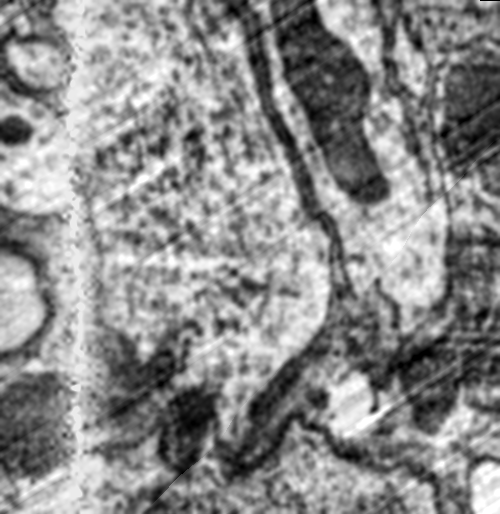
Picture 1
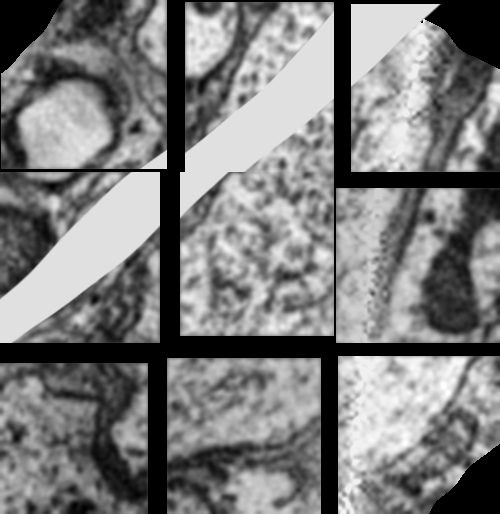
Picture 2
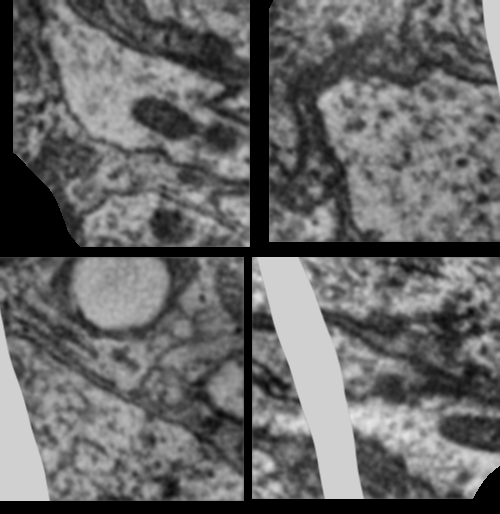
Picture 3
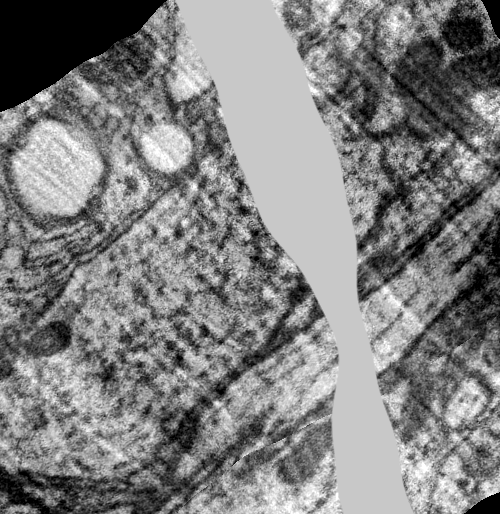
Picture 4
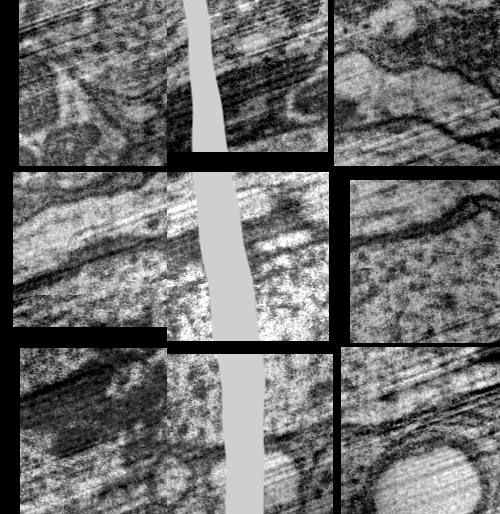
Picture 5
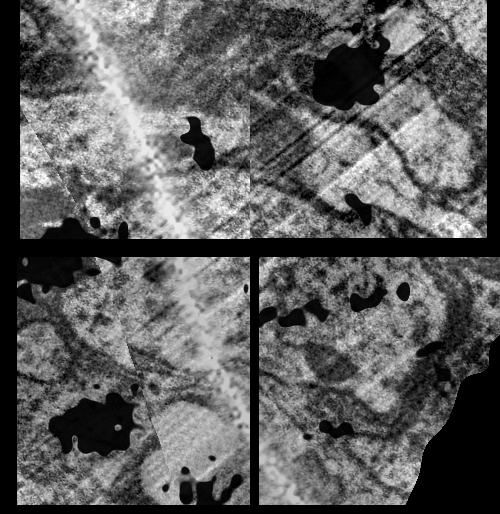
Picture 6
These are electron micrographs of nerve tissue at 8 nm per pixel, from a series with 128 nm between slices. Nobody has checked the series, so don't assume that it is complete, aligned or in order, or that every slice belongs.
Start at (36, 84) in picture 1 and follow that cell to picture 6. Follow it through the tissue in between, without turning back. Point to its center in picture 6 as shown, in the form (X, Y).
(37, 349)

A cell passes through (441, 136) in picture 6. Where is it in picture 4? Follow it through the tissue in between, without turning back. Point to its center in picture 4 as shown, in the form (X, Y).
(272, 501)

